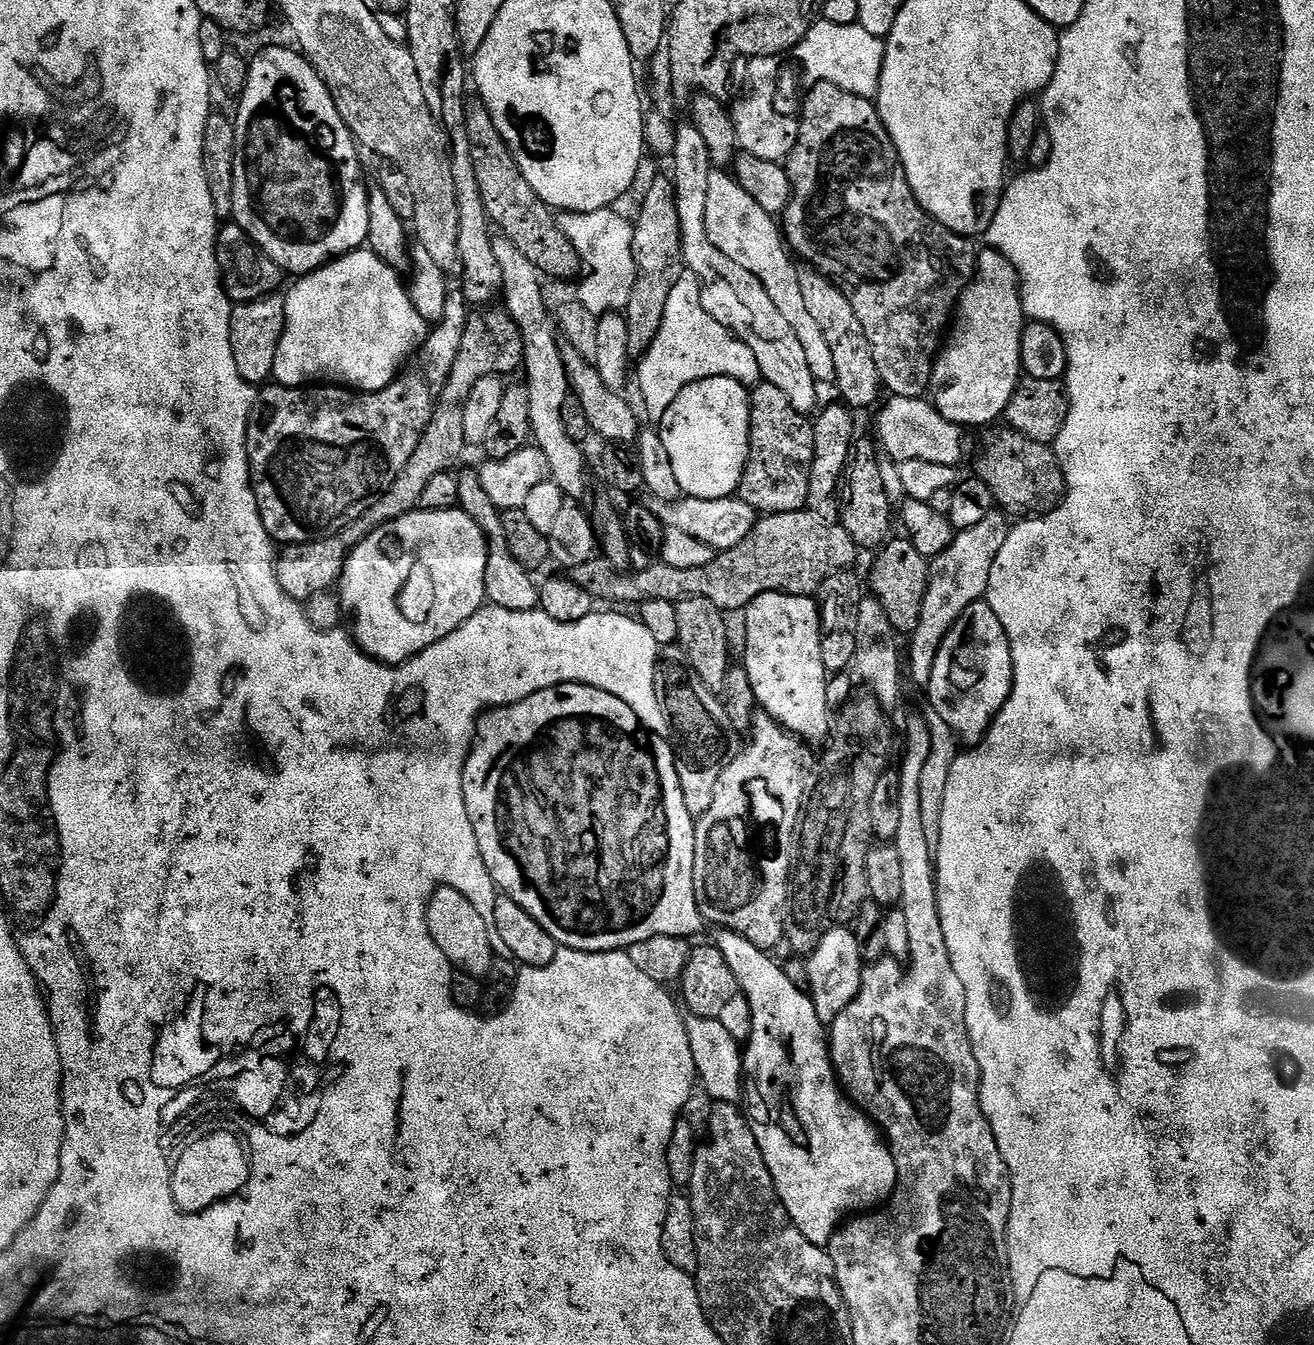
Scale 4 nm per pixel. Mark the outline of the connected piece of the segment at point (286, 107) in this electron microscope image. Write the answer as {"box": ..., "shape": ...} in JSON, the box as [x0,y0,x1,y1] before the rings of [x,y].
{"box":[232,48,370,274],"shape":[[[268,48],[257,60],[253,59],[248,65],[248,81],[244,91],[238,97],[236,112],[234,111],[234,123],[236,125],[236,153],[234,154],[234,198],[232,199],[232,214],[234,223],[246,230],[266,255],[275,262],[285,273],[311,274],[317,268],[348,255],[365,247],[370,226],[370,206],[368,205],[369,185],[364,184],[364,168],[360,165],[361,149],[356,143],[356,137],[346,126],[342,114],[336,105],[336,98],[332,95],[328,84],[318,74],[316,67],[311,64],[303,52],[292,48]]]}

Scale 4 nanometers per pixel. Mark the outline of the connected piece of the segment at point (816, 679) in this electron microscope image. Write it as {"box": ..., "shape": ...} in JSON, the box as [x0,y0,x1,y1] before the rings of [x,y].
{"box":[743,592,830,742],"shape":[[[771,592],[770,594],[762,594],[758,598],[754,598],[754,602],[750,602],[747,608],[743,609],[744,616],[744,672],[748,675],[748,684],[752,687],[752,696],[760,703],[759,711],[765,716],[774,718],[777,722],[794,736],[799,736],[805,742],[813,742],[812,740],[820,740],[829,735],[830,732],[830,709],[826,702],[826,688],[830,679],[830,674],[826,670],[826,666],[822,666],[822,629],[820,627],[820,605],[811,596],[791,596],[790,594],[778,594]]]}

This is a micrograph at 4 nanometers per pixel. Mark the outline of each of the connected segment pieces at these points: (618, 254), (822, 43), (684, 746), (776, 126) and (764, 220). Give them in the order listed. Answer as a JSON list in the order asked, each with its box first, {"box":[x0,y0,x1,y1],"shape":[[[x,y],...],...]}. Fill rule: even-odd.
[{"box":[558,208,636,318],"shape":[[[603,208],[597,212],[565,212],[558,220],[558,226],[564,231],[566,238],[570,238],[574,250],[579,254],[584,271],[579,281],[579,302],[598,318],[610,312],[623,313],[636,285],[636,267],[632,253],[633,221],[616,211]]]},{"box":[794,18,885,100],"shape":[[[820,18],[794,49],[794,56],[800,59],[809,81],[817,84],[830,82],[834,86],[842,86],[842,90],[850,90],[850,94],[872,100],[880,94],[884,46],[885,41],[881,37],[870,34],[858,22],[850,26],[834,26],[834,22],[826,22]]]},{"box":[656,663,738,818],"shape":[[[687,663],[656,665],[656,693],[658,694],[658,706],[662,706],[662,714],[666,718],[668,727],[667,739],[672,745],[672,751],[676,754],[676,769],[682,786],[682,798],[686,798],[686,810],[690,810],[693,818],[699,818],[710,810],[710,802],[714,802],[714,786],[718,786],[718,778],[722,778],[722,770],[730,766],[730,762],[736,757],[738,744],[736,745],[736,728],[724,709],[724,704],[719,700],[717,693]]]},{"box":[731,57,800,161],"shape":[[[754,57],[747,61],[748,84],[752,87],[752,93],[744,96],[735,105],[731,105],[732,121],[738,134],[738,145],[743,151],[754,154],[754,158],[766,158],[767,160],[783,161],[792,153],[796,139],[800,133],[799,119],[787,116],[780,109],[780,63],[781,57]],[[767,132],[777,132],[784,136],[784,140],[772,140],[767,144],[764,135]]]},{"box":[706,170,835,381],"shape":[[[714,170],[710,174],[710,191],[706,197],[706,234],[710,234],[710,242],[726,254],[726,258],[738,262],[742,270],[750,270],[762,286],[766,286],[766,294],[774,306],[782,313],[782,318],[790,322],[794,334],[798,334],[798,342],[802,342],[802,350],[806,350],[806,362],[810,362],[810,374],[817,381],[835,381],[834,358],[830,354],[830,342],[822,335],[818,322],[814,322],[810,310],[806,310],[806,301],[802,299],[802,286],[798,282],[797,265],[792,264],[793,257],[786,247],[779,223],[742,186],[735,175],[724,170]]]}]

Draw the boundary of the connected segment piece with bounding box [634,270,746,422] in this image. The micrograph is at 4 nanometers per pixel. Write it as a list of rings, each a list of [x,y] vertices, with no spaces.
[[[687,270],[680,275],[678,282],[674,282],[674,290],[670,290],[670,298],[666,301],[666,314],[662,314],[662,326],[654,342],[639,361],[640,369],[637,372],[635,369],[634,380],[635,383],[636,380],[640,383],[640,396],[644,399],[644,408],[652,422],[659,422],[663,418],[666,410],[670,410],[670,402],[674,402],[674,398],[678,398],[678,394],[682,394],[686,386],[699,380],[714,378],[713,372],[728,372],[728,364],[732,364],[732,360],[736,360],[736,364],[744,360],[744,352],[740,352],[740,348],[745,348],[746,342],[733,336],[717,320],[710,318],[710,314],[706,314],[700,289],[700,279]]]

